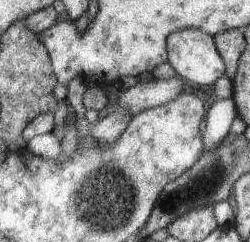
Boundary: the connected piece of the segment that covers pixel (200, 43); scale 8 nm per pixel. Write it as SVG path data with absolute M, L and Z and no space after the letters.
M181 29L167 36L168 63L177 76L193 87L213 84L224 74L224 59L210 34Z

